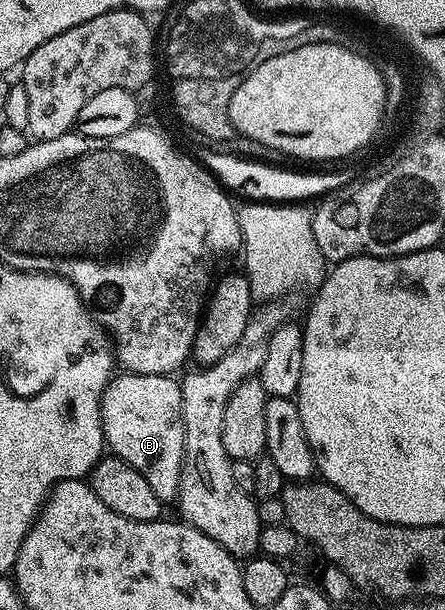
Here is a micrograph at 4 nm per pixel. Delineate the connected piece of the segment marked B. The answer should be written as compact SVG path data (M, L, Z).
M126 371L112 376L101 399L101 423L106 448L129 467L133 467L153 487L153 495L164 503L174 502L179 495L179 480L185 451L185 427L183 426L183 396L181 384L171 375L141 375Z

